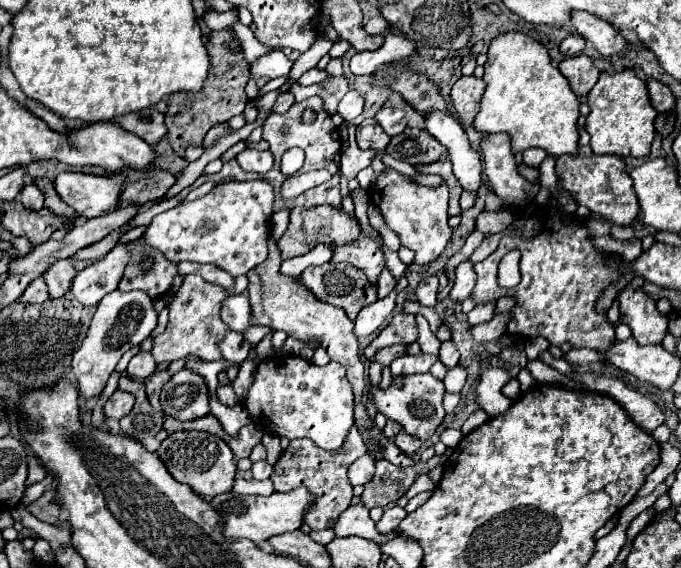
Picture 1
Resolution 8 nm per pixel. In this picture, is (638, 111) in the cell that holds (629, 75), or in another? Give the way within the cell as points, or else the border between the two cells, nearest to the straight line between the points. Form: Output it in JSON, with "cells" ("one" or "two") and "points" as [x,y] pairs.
{"cells":"one","points":[[644,99]]}

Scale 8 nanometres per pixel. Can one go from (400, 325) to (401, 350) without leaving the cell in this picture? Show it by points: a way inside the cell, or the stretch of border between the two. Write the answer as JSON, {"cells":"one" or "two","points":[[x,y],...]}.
{"cells":"two","points":[[371,361],[371,358],[375,356],[375,354],[379,350],[382,350],[383,348],[388,348],[389,346],[399,344],[408,345]]}

